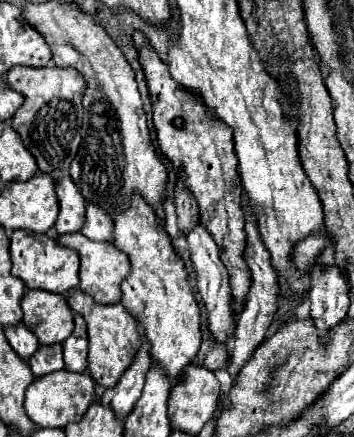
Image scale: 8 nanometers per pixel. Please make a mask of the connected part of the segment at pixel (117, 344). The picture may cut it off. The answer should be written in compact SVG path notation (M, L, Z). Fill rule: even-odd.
M72 288L66 296L68 306L78 312L88 326L88 372L94 378L96 384L104 386L104 388L112 388L118 378L122 376L122 372L132 364L132 358L136 354L136 350L142 344L142 334L138 332L138 326L134 322L134 318L124 310L124 306L112 304L112 306L100 306L98 302L92 302L92 298L88 298L88 294L84 294L78 288Z

